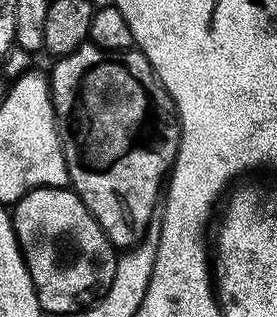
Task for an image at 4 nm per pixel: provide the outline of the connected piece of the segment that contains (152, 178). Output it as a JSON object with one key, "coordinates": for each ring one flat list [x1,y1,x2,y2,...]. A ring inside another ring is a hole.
{"coordinates":[[89,41,74,49,74,53,59,56,53,63,56,64,50,70,52,104,56,110,56,128,60,130,71,190,84,202,86,209,90,209,113,248,135,247,148,229,166,176,176,161,176,150,180,147,176,104,156,78,156,70,148,58,138,49,103,51]]}

